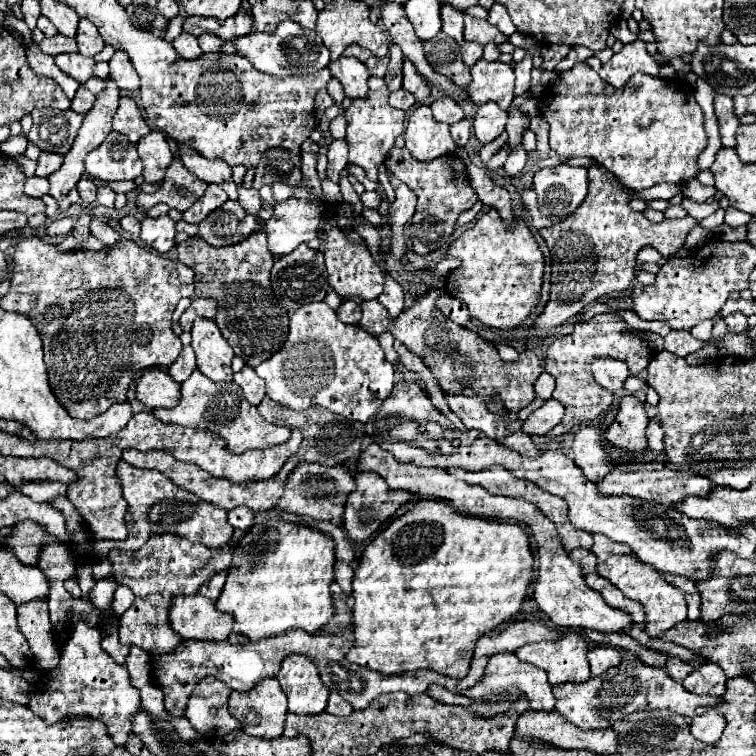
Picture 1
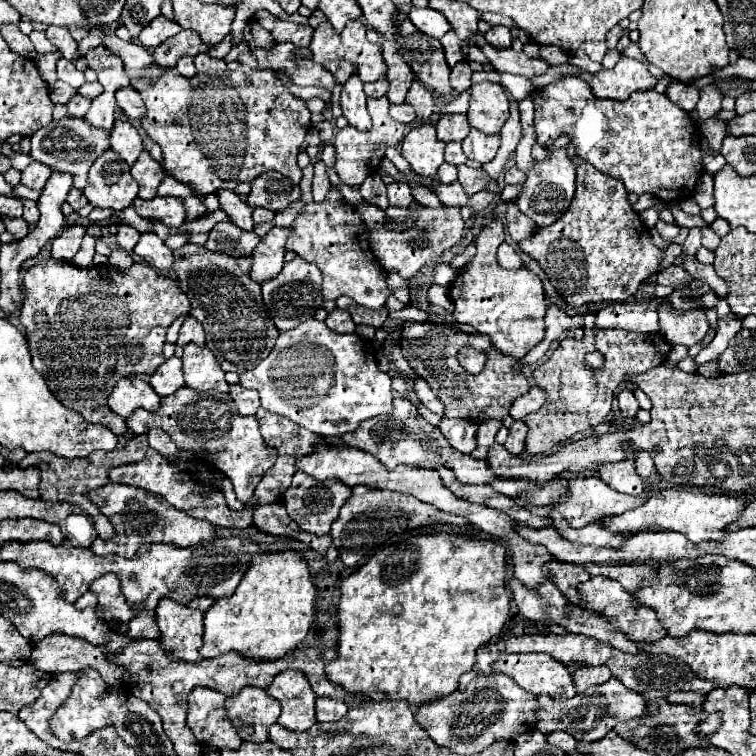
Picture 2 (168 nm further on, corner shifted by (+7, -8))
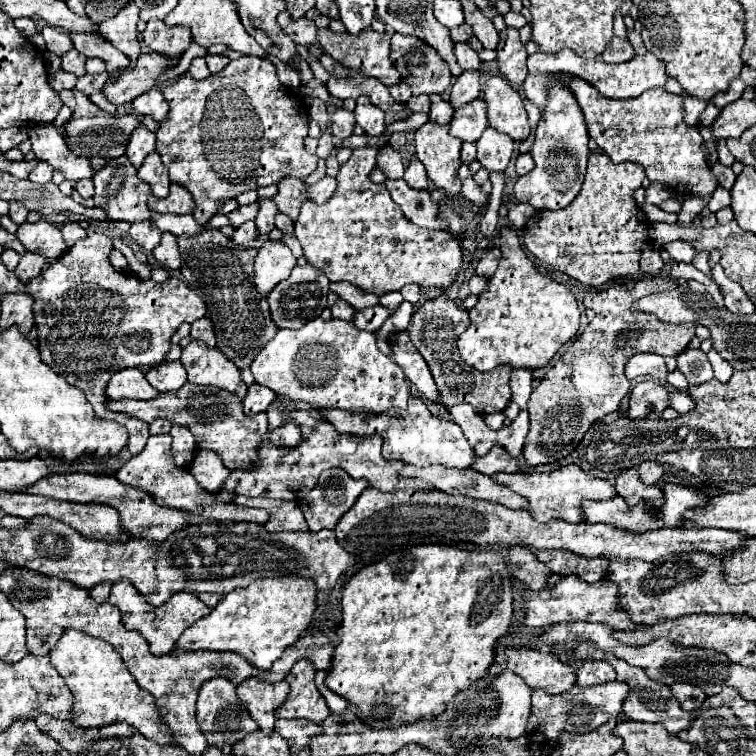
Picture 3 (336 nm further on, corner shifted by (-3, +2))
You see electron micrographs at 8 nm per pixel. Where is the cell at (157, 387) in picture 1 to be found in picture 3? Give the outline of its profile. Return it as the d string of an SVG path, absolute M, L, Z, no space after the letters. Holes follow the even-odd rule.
M123 368L111 376L105 386L105 394L109 398L133 398L133 400L151 400L159 394L153 386L149 386L139 368Z

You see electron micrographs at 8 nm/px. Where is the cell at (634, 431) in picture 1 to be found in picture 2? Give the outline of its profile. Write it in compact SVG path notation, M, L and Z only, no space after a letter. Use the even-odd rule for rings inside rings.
M623 442L621 446L623 446L623 452L627 454L625 460L601 464L599 466L599 478L605 480L617 492L637 496L637 494L641 494L641 490L645 488L645 484L643 484L643 478L635 470L635 456L633 456L631 444Z

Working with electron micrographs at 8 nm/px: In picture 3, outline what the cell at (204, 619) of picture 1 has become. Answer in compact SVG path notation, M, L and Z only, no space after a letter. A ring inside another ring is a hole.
M115 582L113 590L111 590L111 596L109 596L109 602L119 608L123 626L127 630L139 632L149 642L149 650L155 656L175 650L175 642L181 636L181 632L187 630L191 624L195 624L199 618L203 618L211 612L209 606L205 606L195 594L187 594L187 592L173 594L173 598L169 602L165 602L161 608L155 608L155 606L147 604L145 598L129 582Z

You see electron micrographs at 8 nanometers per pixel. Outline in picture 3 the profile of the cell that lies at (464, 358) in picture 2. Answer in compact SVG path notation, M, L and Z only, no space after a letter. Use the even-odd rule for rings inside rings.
M513 228L501 230L501 260L499 268L489 280L487 292L479 296L479 302L473 310L469 310L471 324L459 336L457 350L463 362L473 366L475 370L489 372L499 364L507 364L511 368L543 368L555 352L569 342L581 324L581 312L573 292L545 278L529 260L521 248L521 242Z

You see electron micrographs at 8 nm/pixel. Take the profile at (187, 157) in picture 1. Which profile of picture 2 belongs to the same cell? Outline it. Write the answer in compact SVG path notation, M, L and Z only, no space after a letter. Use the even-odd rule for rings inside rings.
M219 190L215 194L219 198L221 210L239 226L245 230L253 230L253 220L251 220L251 206L243 204L239 196L233 190Z

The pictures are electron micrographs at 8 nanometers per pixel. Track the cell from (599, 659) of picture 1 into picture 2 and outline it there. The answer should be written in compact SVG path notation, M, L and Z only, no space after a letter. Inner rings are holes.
M581 666L575 674L573 674L573 680L575 680L575 686L577 686L577 692L585 692L589 686L595 686L595 684L603 684L611 678L611 670L605 668L605 666Z

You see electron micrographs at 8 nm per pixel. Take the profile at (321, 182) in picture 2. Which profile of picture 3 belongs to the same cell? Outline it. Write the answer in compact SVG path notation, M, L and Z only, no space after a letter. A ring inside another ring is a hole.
M325 176L323 180L319 180L317 184L313 184L313 186L307 188L307 200L315 202L315 204L323 204L323 202L327 202L327 200L333 196L335 186L337 186L335 178Z

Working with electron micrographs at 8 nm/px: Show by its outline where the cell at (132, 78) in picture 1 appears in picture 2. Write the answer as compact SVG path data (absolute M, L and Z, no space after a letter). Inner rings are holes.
M125 86L125 88L119 88L115 92L115 98L117 98L117 106L133 120L141 120L145 116L145 104L139 96L137 90L133 90L131 86Z

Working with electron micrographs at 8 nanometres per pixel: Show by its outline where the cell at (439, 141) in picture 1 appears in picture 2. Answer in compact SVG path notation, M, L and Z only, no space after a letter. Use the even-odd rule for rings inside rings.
M415 124L403 140L401 154L419 176L431 176L437 180L437 168L443 164L443 150L445 142L437 140L435 126Z

